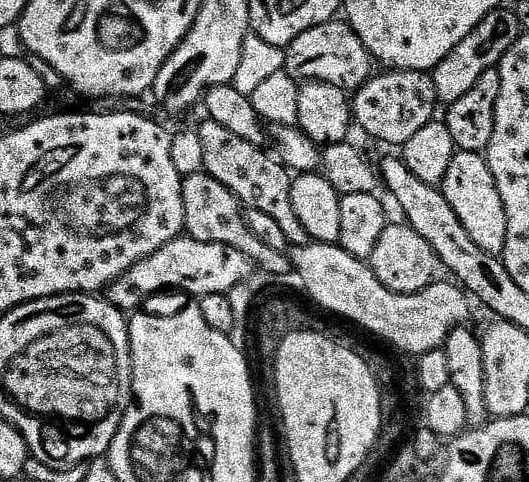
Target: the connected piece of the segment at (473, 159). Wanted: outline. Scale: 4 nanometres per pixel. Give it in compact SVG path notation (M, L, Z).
M455 152L452 163L440 183L442 193L448 199L448 207L456 211L456 219L464 231L485 253L501 254L506 245L506 212L496 187L490 165L482 153Z

